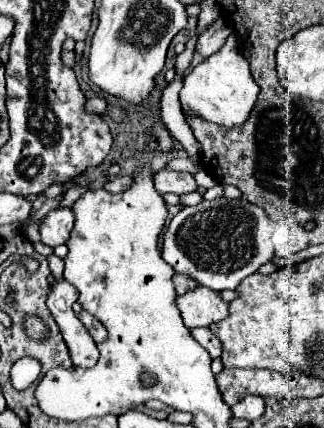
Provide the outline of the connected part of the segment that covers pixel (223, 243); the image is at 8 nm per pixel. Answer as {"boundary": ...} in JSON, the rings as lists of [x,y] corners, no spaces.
{"boundary":[[[202,200],[196,206],[182,208],[164,232],[162,258],[176,272],[190,276],[214,292],[236,290],[246,276],[270,262],[272,256],[274,246],[266,212],[246,200]]]}

